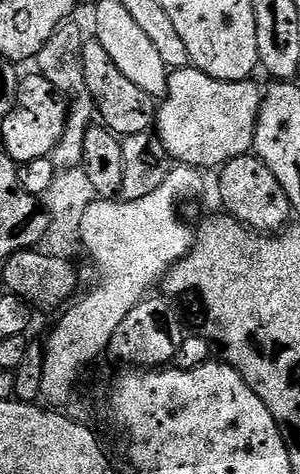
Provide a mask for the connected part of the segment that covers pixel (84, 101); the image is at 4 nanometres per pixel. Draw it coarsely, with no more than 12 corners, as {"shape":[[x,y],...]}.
{"shape":[[56,29],[33,60],[67,104],[53,160],[79,167],[97,119],[85,82],[85,36]]}

